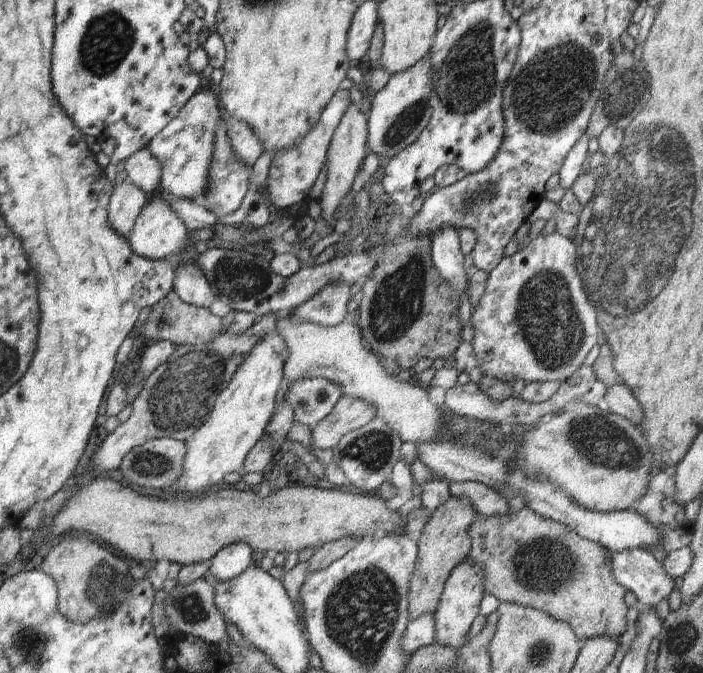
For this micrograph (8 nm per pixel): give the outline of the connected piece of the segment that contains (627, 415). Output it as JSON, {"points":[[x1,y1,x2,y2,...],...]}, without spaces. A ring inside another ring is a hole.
{"points":[[626,384,608,387,604,399,612,413,642,426,642,407]]}

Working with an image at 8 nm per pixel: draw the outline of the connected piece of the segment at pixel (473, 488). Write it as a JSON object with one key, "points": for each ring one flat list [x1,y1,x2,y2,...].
{"points":[[476,481,448,483,452,495,463,496,474,505,478,516,487,518,494,515,505,515,510,506,500,493]]}

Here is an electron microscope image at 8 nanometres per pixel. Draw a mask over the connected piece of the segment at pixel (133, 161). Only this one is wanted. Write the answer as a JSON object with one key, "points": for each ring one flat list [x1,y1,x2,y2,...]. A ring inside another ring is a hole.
{"points":[[140,149,125,160,128,181,142,189,148,196,156,194,160,189,161,164,146,149]]}

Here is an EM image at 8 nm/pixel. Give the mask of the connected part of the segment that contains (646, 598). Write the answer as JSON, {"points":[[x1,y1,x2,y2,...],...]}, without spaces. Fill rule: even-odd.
{"points":[[634,548,610,556,613,577,636,594,639,606,654,608,672,594,673,578,650,551]]}

